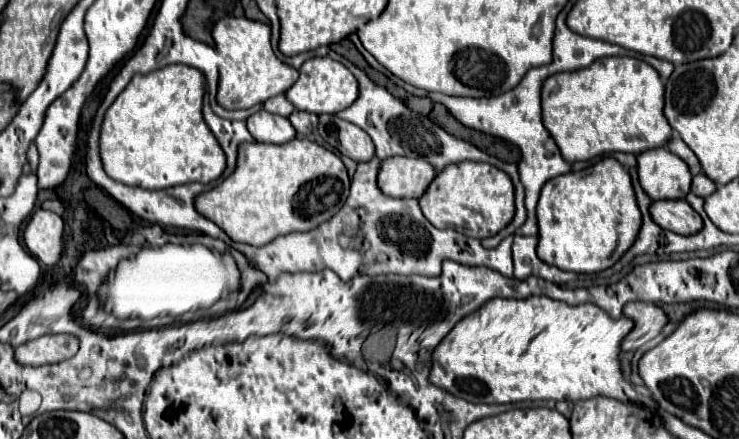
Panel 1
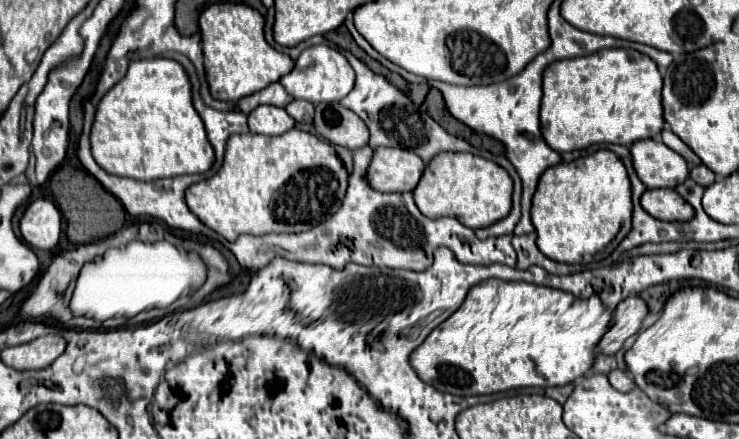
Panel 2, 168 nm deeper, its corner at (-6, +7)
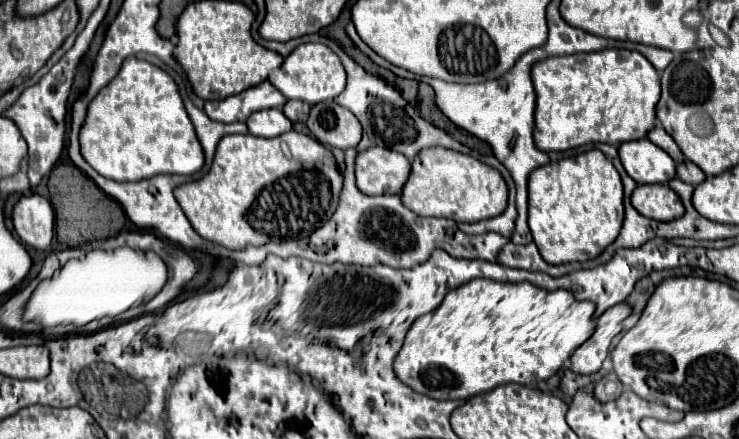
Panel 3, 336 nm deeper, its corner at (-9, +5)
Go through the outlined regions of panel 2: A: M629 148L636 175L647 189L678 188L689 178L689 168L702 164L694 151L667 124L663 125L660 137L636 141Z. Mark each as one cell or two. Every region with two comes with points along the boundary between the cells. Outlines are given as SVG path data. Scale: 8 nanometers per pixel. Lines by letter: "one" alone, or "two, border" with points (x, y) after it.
A: two, border (660, 137), (671, 150), (674, 150), (685, 161), (688, 168)

